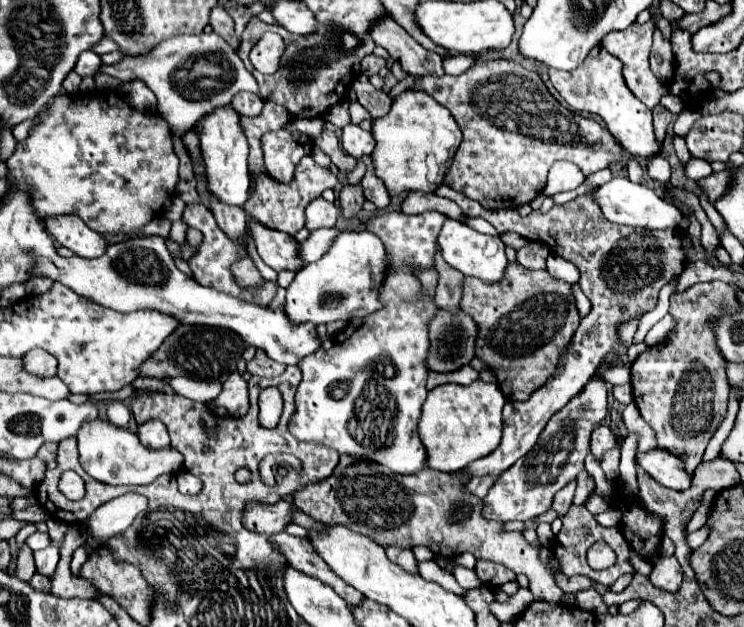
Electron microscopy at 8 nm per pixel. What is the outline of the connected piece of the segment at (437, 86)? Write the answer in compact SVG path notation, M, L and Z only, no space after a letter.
M478 60L468 72L460 76L424 76L420 84L414 84L414 88L426 90L436 102L446 106L464 134L464 140L454 156L454 164L450 164L450 168L446 170L446 184L452 190L480 202L486 210L520 208L524 204L530 204L544 190L546 174L556 160L574 162L584 176L590 176L596 170L602 170L620 160L622 150L606 128L602 128L592 118L584 118L564 108L548 92L536 72L522 68L514 60Z

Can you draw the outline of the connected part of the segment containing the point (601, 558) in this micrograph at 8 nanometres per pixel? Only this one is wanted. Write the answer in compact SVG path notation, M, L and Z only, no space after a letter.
M596 542L590 552L588 552L588 564L596 570L602 570L602 568L608 568L612 566L616 560L614 556L614 550L606 544L606 542Z

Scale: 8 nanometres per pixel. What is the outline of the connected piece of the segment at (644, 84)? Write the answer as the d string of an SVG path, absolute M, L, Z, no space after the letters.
M651 20L643 24L634 22L634 24L630 24L630 28L626 28L626 30L614 30L614 32L610 32L610 34L602 40L602 46L604 46L610 54L614 54L616 58L622 60L622 64L624 64L622 74L624 74L624 80L626 80L628 88L632 90L632 94L634 94L636 98L640 98L648 108L654 108L654 106L658 104L658 100L660 100L666 92L672 92L672 94L676 92L676 90L672 90L670 84L660 82L660 80L652 74L652 70L650 70L648 57L650 56L655 29L656 26Z

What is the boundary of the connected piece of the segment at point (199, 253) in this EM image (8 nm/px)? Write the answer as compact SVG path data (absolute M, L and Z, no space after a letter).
M188 204L186 210L184 210L182 220L184 220L188 226L192 226L192 228L196 228L196 230L200 230L200 232L204 234L200 246L198 246L196 252L188 258L188 266L190 266L190 270L192 270L194 280L196 280L198 284L202 284L202 286L216 288L218 292L224 292L224 294L228 294L228 296L240 298L240 300L244 300L244 302L252 302L252 304L258 304L258 306L268 306L268 302L270 302L270 300L276 296L276 292L278 292L278 284L276 284L276 282L270 282L270 280L264 280L260 286L242 288L242 286L236 282L236 278L234 278L234 274L232 274L232 266L234 266L238 260L244 260L244 258L248 256L246 246L244 246L240 240L230 238L230 236L218 226L218 222L216 222L214 214L210 212L210 208L206 208L204 204Z

